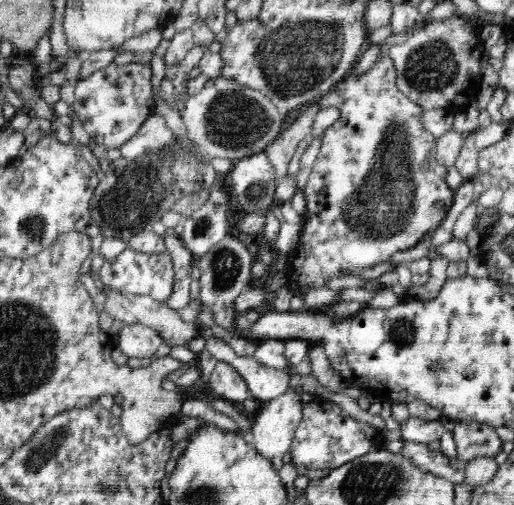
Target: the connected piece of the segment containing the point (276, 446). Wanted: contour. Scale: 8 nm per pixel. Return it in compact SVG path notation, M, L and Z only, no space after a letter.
M289 389L266 401L257 409L253 422L253 446L270 461L289 452L297 426L301 424L304 405L299 401L303 391Z

